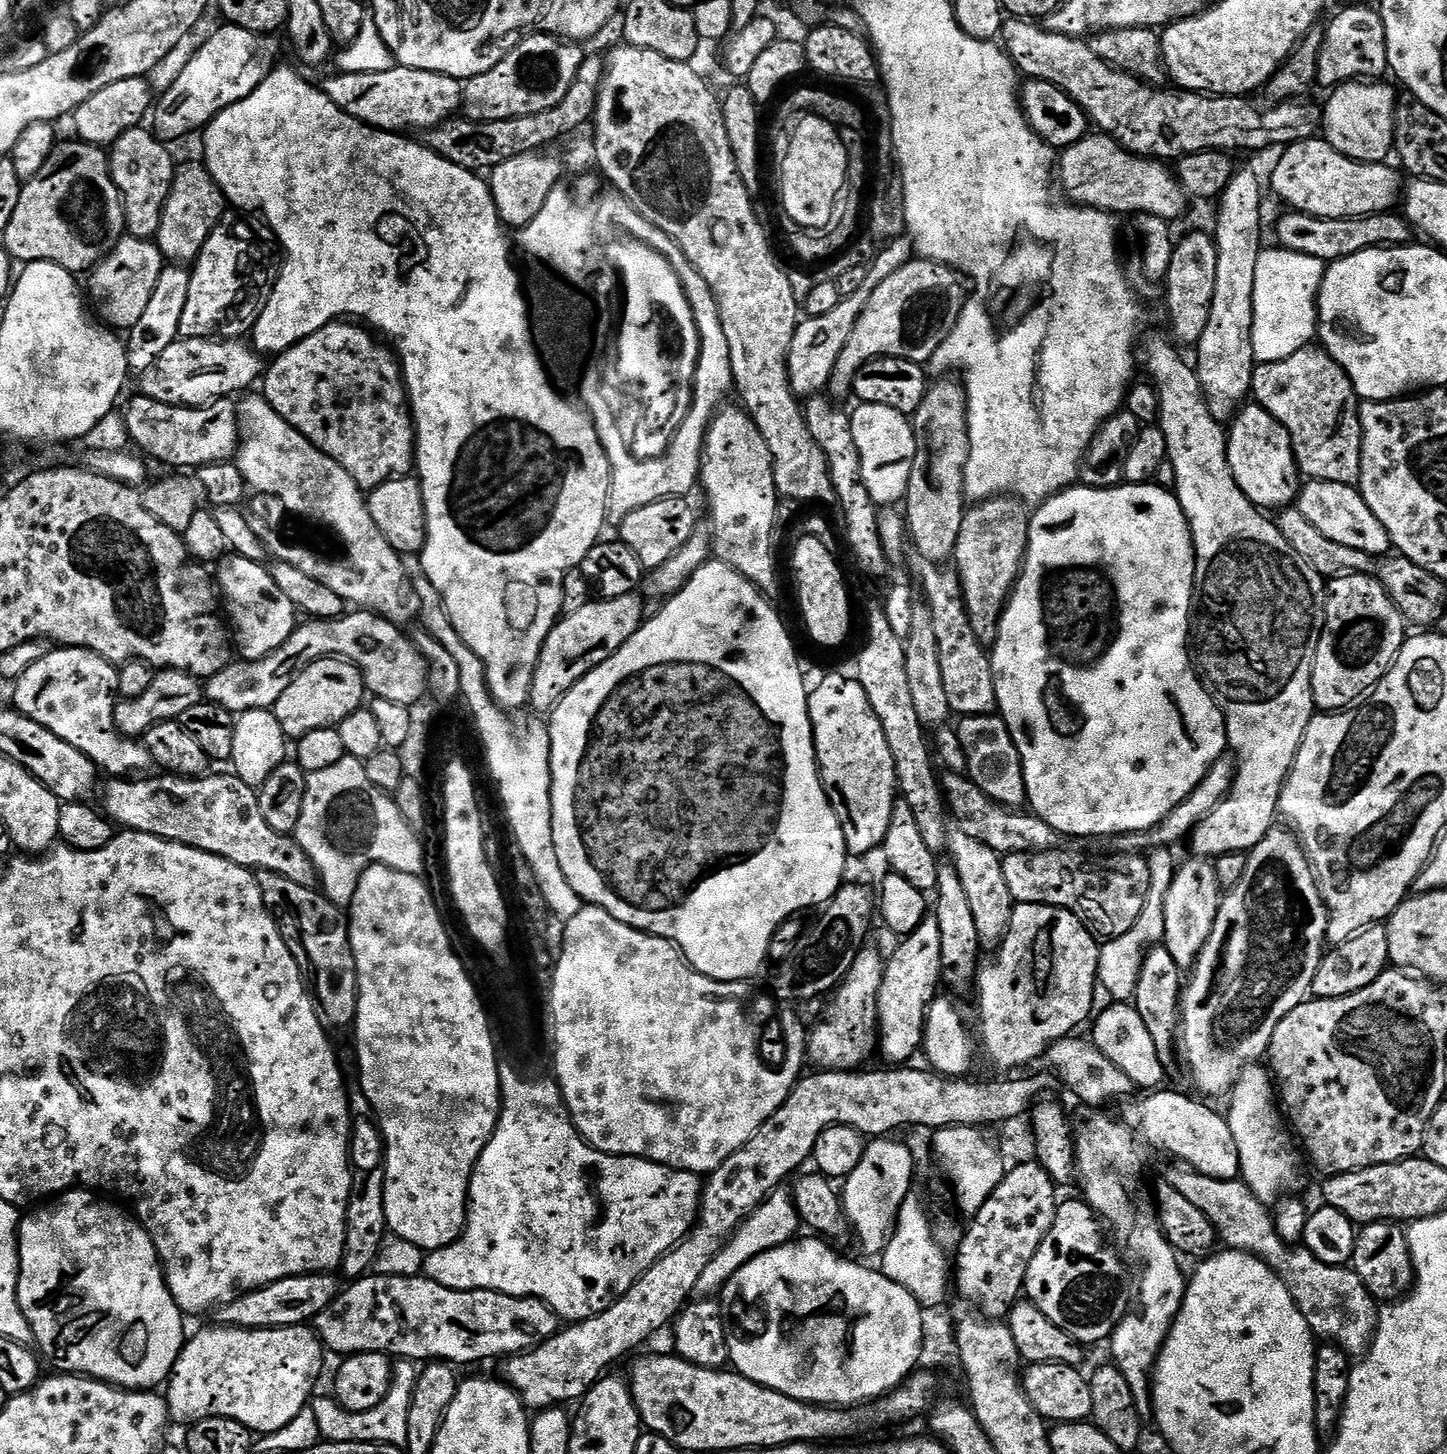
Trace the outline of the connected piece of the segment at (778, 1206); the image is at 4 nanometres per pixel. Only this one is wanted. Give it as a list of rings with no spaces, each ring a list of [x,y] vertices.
[[[776,1189],[740,1224],[730,1242],[706,1266],[705,1273],[698,1278],[693,1297],[695,1299],[715,1297],[723,1289],[726,1281],[737,1273],[746,1262],[757,1257],[758,1254],[765,1253],[766,1250],[787,1244],[799,1233],[797,1230],[800,1230],[799,1216],[791,1200],[791,1195],[785,1189]]]

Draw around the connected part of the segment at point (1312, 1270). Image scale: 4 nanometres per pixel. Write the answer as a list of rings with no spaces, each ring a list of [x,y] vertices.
[[[1174,1166],[1165,1172],[1164,1179],[1210,1218],[1217,1237],[1225,1247],[1233,1251],[1251,1252],[1259,1260],[1265,1260],[1280,1275],[1298,1310],[1302,1310],[1302,1318],[1306,1318],[1312,1327],[1313,1337],[1337,1344],[1352,1358],[1359,1358],[1367,1352],[1372,1335],[1376,1333],[1378,1304],[1366,1290],[1362,1278],[1358,1278],[1351,1267],[1327,1264],[1314,1258],[1308,1248],[1284,1244],[1276,1233],[1276,1221],[1269,1205],[1263,1204],[1243,1179],[1214,1179],[1187,1166]]]

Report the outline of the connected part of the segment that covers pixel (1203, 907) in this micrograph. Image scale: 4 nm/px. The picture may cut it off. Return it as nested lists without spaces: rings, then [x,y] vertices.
[[[1191,858],[1177,867],[1174,880],[1170,882],[1170,890],[1166,890],[1164,917],[1166,930],[1162,946],[1170,950],[1174,962],[1178,962],[1181,970],[1191,969],[1196,963],[1202,946],[1206,946],[1206,938],[1210,938],[1210,930],[1214,930],[1214,918],[1220,909],[1222,889],[1216,877],[1216,866],[1208,858]]]

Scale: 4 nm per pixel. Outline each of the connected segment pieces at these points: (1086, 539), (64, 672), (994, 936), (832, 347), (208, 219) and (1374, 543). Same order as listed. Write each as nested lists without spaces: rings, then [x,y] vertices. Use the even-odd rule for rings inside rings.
[[[1121,482],[1114,488],[1086,488],[1083,486],[1073,486],[1057,492],[1043,504],[1039,505],[1031,513],[1028,521],[1028,549],[1024,555],[1024,563],[1020,569],[1020,576],[1016,579],[1016,587],[1012,590],[1012,596],[1008,599],[1008,605],[1004,608],[1004,613],[1000,616],[1000,625],[996,640],[990,645],[990,655],[992,657],[992,673],[994,674],[994,690],[996,691],[996,707],[998,714],[1006,722],[1010,734],[1014,738],[1014,746],[1018,746],[1018,754],[1022,758],[1024,767],[1024,781],[1028,791],[1027,803],[1031,811],[1037,816],[1041,816],[1055,832],[1059,832],[1061,837],[1068,836],[1105,836],[1111,838],[1120,836],[1124,832],[1144,832],[1152,828],[1158,822],[1165,820],[1178,806],[1186,799],[1192,791],[1206,778],[1210,766],[1219,756],[1225,755],[1228,748],[1228,731],[1224,725],[1224,714],[1216,704],[1211,692],[1204,687],[1204,681],[1200,679],[1190,655],[1190,621],[1194,611],[1194,593],[1196,591],[1196,551],[1192,545],[1192,528],[1188,525],[1186,514],[1182,506],[1177,502],[1175,495],[1164,488],[1159,488],[1156,482],[1146,484],[1130,484]]]
[[[67,646],[53,647],[46,658],[34,662],[26,674],[14,681],[12,692],[14,707],[26,718],[38,722],[38,726],[46,726],[50,734],[58,734],[62,742],[70,742],[74,750],[82,750],[82,754],[89,756],[101,773],[112,778],[124,778],[129,774],[144,774],[153,767],[152,755],[145,750],[139,739],[121,736],[116,728],[114,710],[118,699],[118,668],[106,658],[94,654],[89,648],[70,648]]]
[[[955,822],[948,825],[947,853],[950,863],[958,870],[958,878],[966,890],[966,898],[970,901],[970,911],[974,914],[974,926],[978,926],[978,938],[985,949],[992,950],[1004,939],[1010,926],[1014,901],[1010,889],[1006,886],[1006,876],[1002,874],[1004,861],[1001,853],[990,850],[986,842],[977,842],[962,834]]]
[[[908,238],[889,240],[881,248],[884,249],[873,258],[872,264],[870,260],[867,265],[866,280],[857,293],[843,297],[840,304],[834,306],[834,310],[830,310],[830,314],[809,316],[801,319],[796,325],[794,342],[790,342],[790,354],[788,355],[788,377],[792,383],[792,391],[797,397],[815,396],[829,387],[832,371],[838,362],[838,354],[842,354],[842,346],[846,346],[846,341],[850,339],[850,330],[854,330],[854,322],[858,322],[870,294],[878,285],[886,282],[886,278],[890,278],[894,270],[901,268],[914,256],[914,245]]]
[[[181,163],[174,174],[174,182],[170,186],[170,194],[164,203],[160,225],[154,237],[154,243],[160,248],[165,261],[191,265],[200,255],[202,246],[206,246],[206,238],[210,238],[214,226],[224,216],[225,211],[226,201],[222,190],[208,173],[205,164]]]
[[[1308,480],[1301,487],[1298,506],[1302,514],[1306,514],[1306,522],[1326,534],[1326,538],[1338,542],[1338,546],[1351,546],[1373,558],[1383,558],[1393,551],[1392,539],[1390,534],[1386,534],[1386,526],[1382,526],[1382,522],[1378,522],[1374,515],[1374,510],[1366,506],[1359,487],[1325,480]]]

